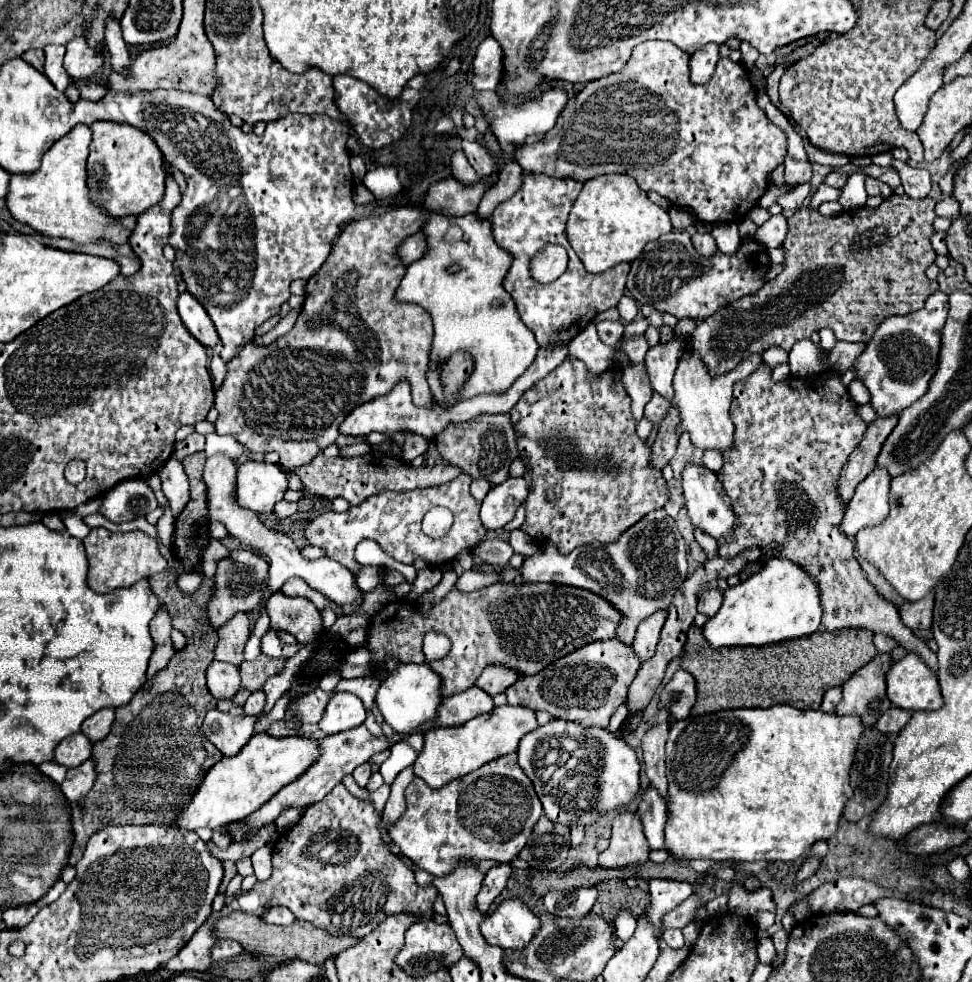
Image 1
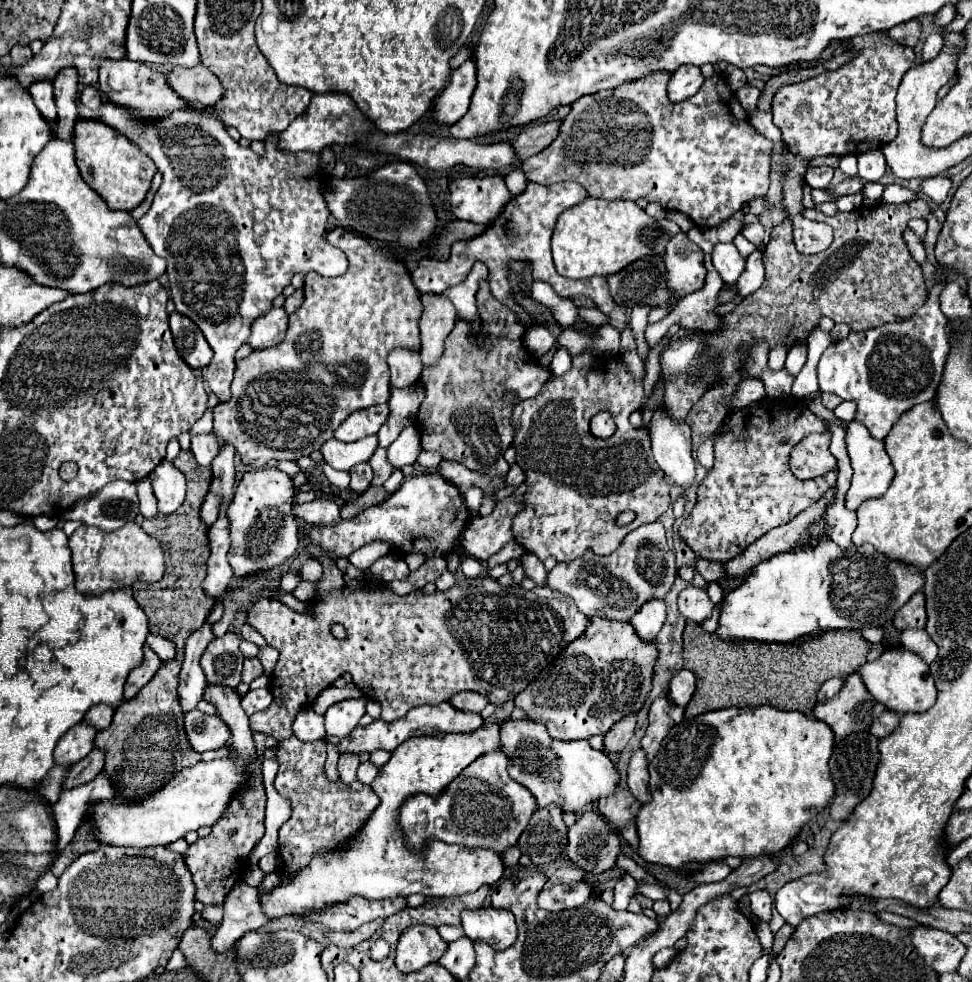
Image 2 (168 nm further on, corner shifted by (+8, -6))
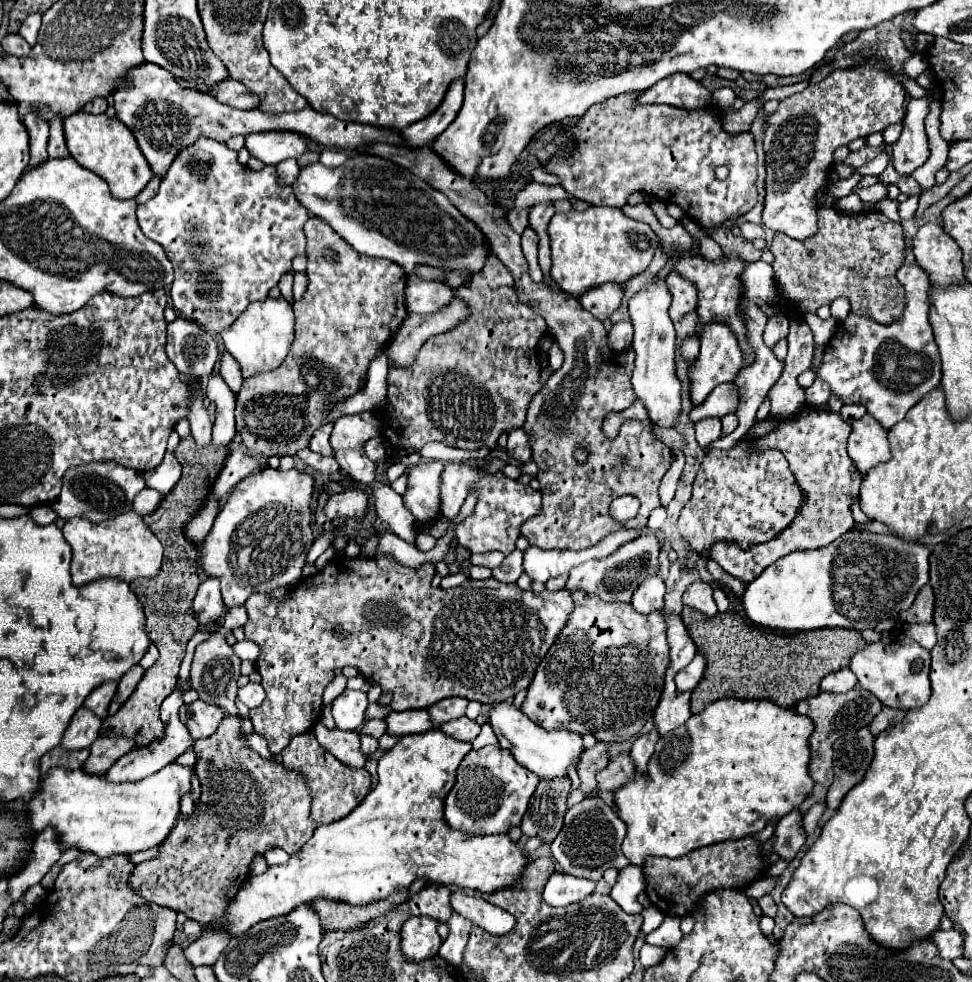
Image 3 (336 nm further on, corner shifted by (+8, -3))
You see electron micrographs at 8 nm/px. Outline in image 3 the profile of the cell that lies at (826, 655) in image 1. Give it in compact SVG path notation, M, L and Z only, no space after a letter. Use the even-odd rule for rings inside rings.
M683 607L683 623L687 625L687 631L689 631L691 639L695 641L697 649L701 649L701 653L707 657L707 671L691 695L691 713L701 713L709 703L713 703L721 697L767 699L767 701L777 703L779 707L791 709L797 705L797 701L817 695L821 691L819 689L821 679L827 673L849 667L851 653L855 653L857 649L863 649L863 645L865 645L859 631L815 629L815 631L803 631L803 633L781 633L781 631L757 627L749 619L745 619L737 613L731 613L731 611L717 613L715 617L707 617L691 607Z

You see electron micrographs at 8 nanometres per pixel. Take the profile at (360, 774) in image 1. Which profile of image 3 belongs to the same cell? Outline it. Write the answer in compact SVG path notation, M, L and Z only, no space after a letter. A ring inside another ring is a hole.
M317 723L313 729L317 741L329 751L333 753L341 763L345 763L347 767L353 769L361 769L365 767L363 753L359 749L359 733L355 731L341 731L341 729L327 729L323 723Z

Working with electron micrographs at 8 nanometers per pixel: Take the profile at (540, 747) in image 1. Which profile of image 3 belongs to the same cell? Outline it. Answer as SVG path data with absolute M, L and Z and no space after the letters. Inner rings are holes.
M511 701L495 703L489 709L489 725L493 727L497 741L503 749L507 749L519 765L533 771L539 779L553 779L563 777L567 773L569 763L579 763L583 755L583 741L577 733L567 733L567 729L553 729L545 731L543 727L535 725L521 709L517 709Z

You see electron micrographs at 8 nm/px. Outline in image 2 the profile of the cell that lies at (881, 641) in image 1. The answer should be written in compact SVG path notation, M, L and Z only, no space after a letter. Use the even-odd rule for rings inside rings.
M869 627L867 630L863 630L861 632L863 634L863 638L867 640L867 642L871 642L871 644L882 644L884 645L883 642L883 629L879 627Z

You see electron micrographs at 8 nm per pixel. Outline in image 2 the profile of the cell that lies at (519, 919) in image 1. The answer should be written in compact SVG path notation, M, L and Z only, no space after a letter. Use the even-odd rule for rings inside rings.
M479 908L461 914L465 936L471 940L483 940L495 950L509 948L517 938L515 916L499 908Z

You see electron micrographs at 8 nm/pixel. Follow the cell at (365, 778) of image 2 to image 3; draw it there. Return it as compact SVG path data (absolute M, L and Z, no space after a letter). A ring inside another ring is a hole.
M361 735L361 751L363 751L365 757L371 757L371 755L377 751L377 747L379 747L379 743L377 743L375 737L371 737L371 735Z

